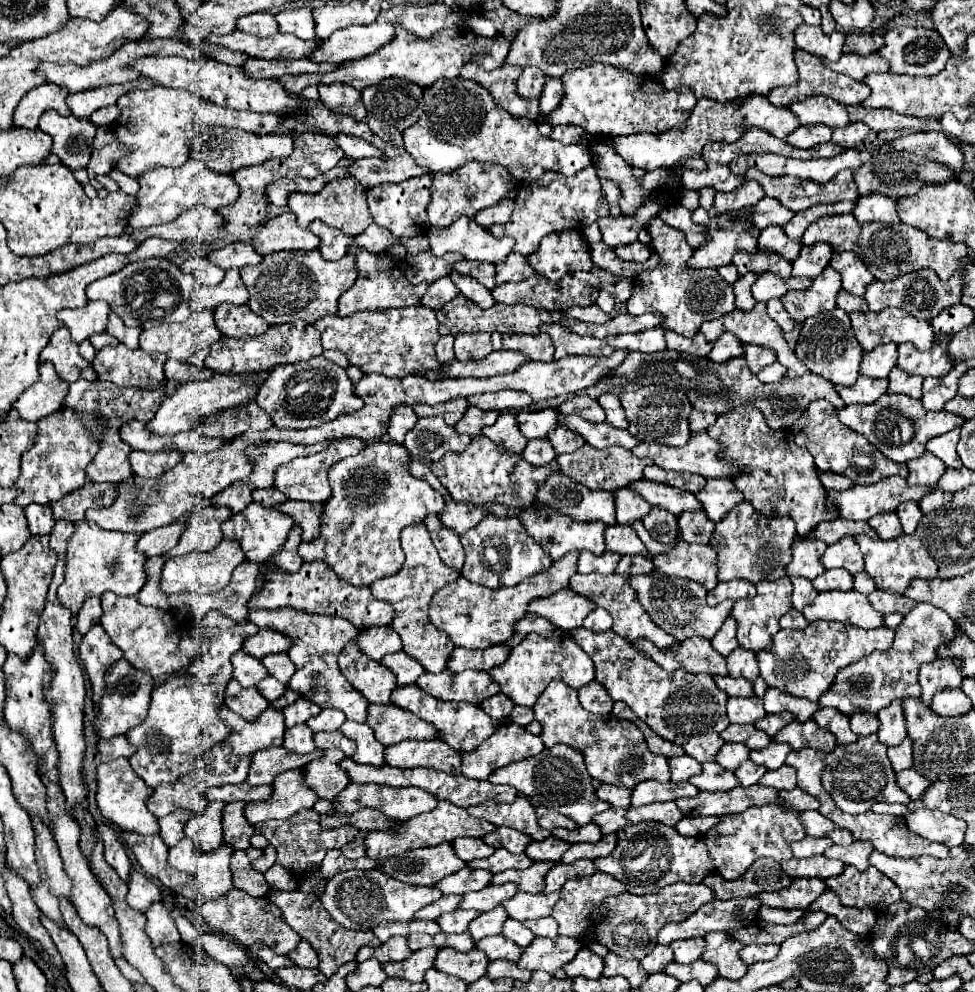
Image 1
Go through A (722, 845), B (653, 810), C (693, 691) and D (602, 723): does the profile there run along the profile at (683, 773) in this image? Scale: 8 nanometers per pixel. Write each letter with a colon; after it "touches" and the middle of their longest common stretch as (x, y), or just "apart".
A: apart
B: apart
C: touches (693, 758)
D: touches (670, 769)

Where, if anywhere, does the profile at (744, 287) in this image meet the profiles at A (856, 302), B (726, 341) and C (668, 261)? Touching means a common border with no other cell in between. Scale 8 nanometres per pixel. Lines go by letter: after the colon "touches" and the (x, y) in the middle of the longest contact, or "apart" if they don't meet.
A: apart
B: apart
C: touches (734, 296)

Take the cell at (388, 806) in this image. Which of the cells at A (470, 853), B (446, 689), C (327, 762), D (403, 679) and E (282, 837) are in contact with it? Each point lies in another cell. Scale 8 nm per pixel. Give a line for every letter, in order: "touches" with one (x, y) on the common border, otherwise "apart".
A: apart
B: apart
C: touches (341, 791)
D: apart
E: touches (329, 827)

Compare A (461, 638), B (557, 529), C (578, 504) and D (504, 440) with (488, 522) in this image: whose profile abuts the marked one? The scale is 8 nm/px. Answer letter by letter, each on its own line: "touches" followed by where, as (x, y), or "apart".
A: touches (505, 586)
B: touches (534, 539)
C: apart
D: apart

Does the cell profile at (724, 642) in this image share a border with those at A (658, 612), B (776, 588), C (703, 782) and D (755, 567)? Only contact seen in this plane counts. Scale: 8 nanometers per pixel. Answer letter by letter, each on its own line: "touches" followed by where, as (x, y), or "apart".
A: touches (720, 628)
B: touches (736, 629)
C: apart
D: apart

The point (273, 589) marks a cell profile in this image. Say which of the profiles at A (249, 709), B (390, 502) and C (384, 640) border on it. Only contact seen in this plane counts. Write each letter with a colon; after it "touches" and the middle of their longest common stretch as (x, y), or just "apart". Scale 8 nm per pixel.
A: apart
B: touches (336, 574)
C: touches (374, 626)

